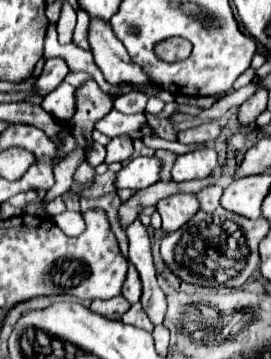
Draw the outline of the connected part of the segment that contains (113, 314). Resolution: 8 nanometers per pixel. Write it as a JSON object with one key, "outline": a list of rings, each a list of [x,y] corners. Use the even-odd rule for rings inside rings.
{"outline":[[[117,295],[113,299],[107,299],[107,301],[101,301],[101,299],[95,299],[91,303],[91,311],[107,317],[107,319],[119,319],[127,309],[129,309],[129,301],[125,301],[123,295]]]}

